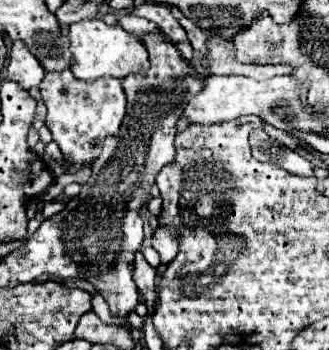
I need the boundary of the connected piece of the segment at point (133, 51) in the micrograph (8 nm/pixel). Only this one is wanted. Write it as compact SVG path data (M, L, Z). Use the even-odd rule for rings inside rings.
M98 18L82 20L70 26L70 52L74 54L74 66L70 68L72 74L84 82L94 82L102 76L126 78L128 74L142 74L150 68L148 52L142 40L134 34L126 32L118 22L106 24Z

